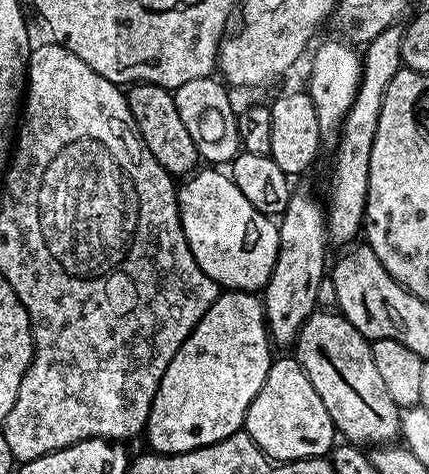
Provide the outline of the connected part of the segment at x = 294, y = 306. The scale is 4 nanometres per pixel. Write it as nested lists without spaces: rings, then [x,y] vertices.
[[[294,191],[287,203],[285,212],[279,218],[279,228],[281,231],[279,255],[275,259],[275,267],[273,268],[271,279],[263,290],[265,324],[269,326],[269,335],[274,346],[292,346],[297,340],[303,323],[307,323],[309,316],[318,308],[319,304],[316,296],[318,294],[319,283],[327,277],[327,261],[325,265],[325,245],[327,246],[326,216],[327,209],[322,202],[320,205],[309,193]]]

